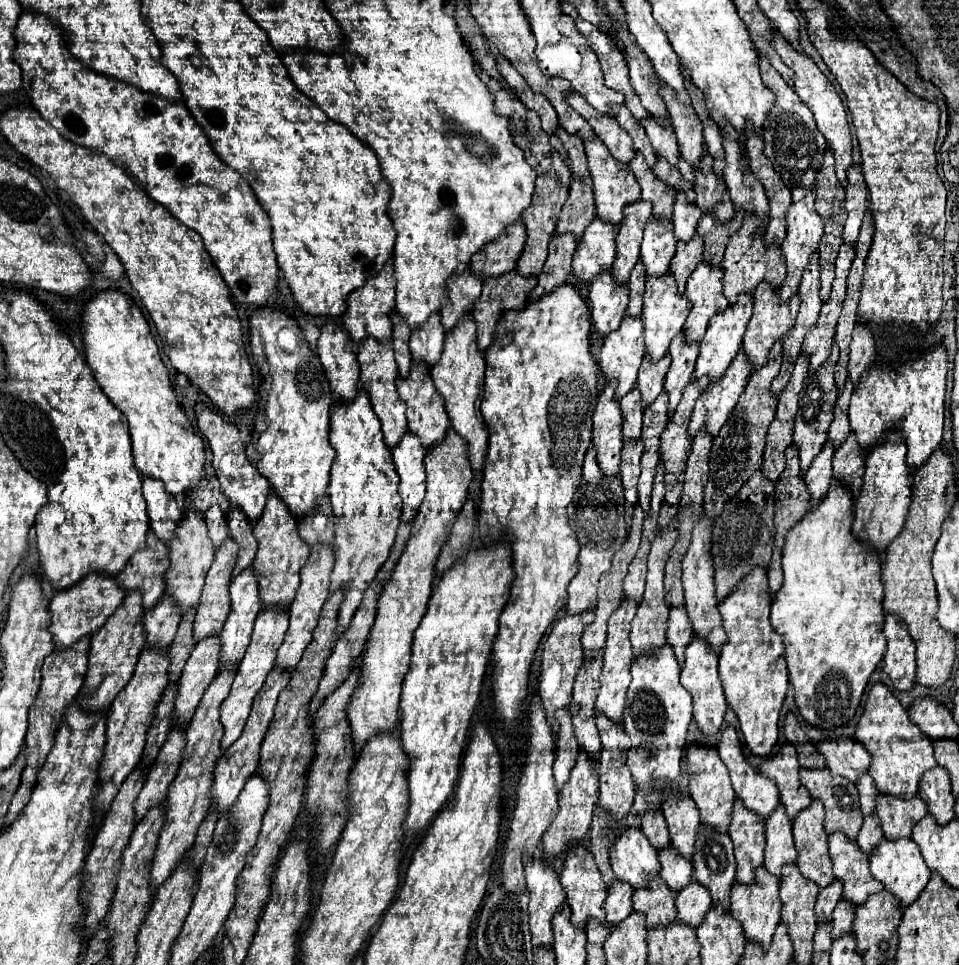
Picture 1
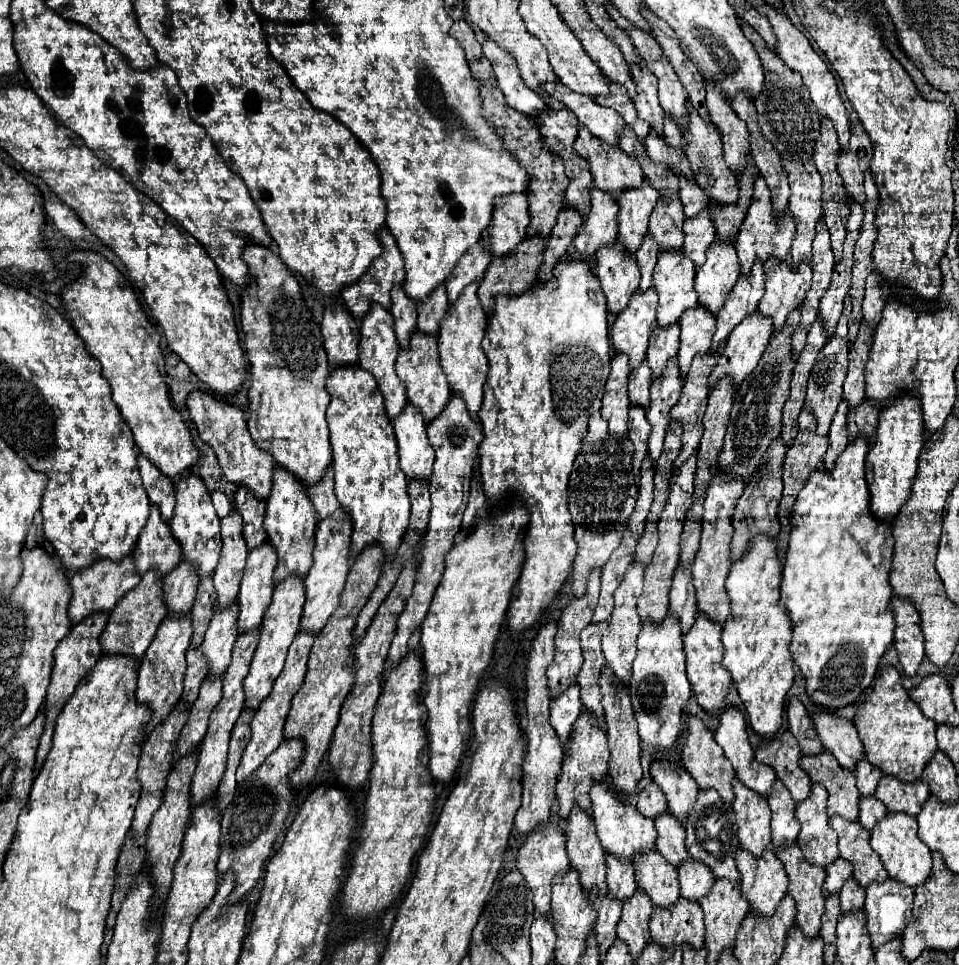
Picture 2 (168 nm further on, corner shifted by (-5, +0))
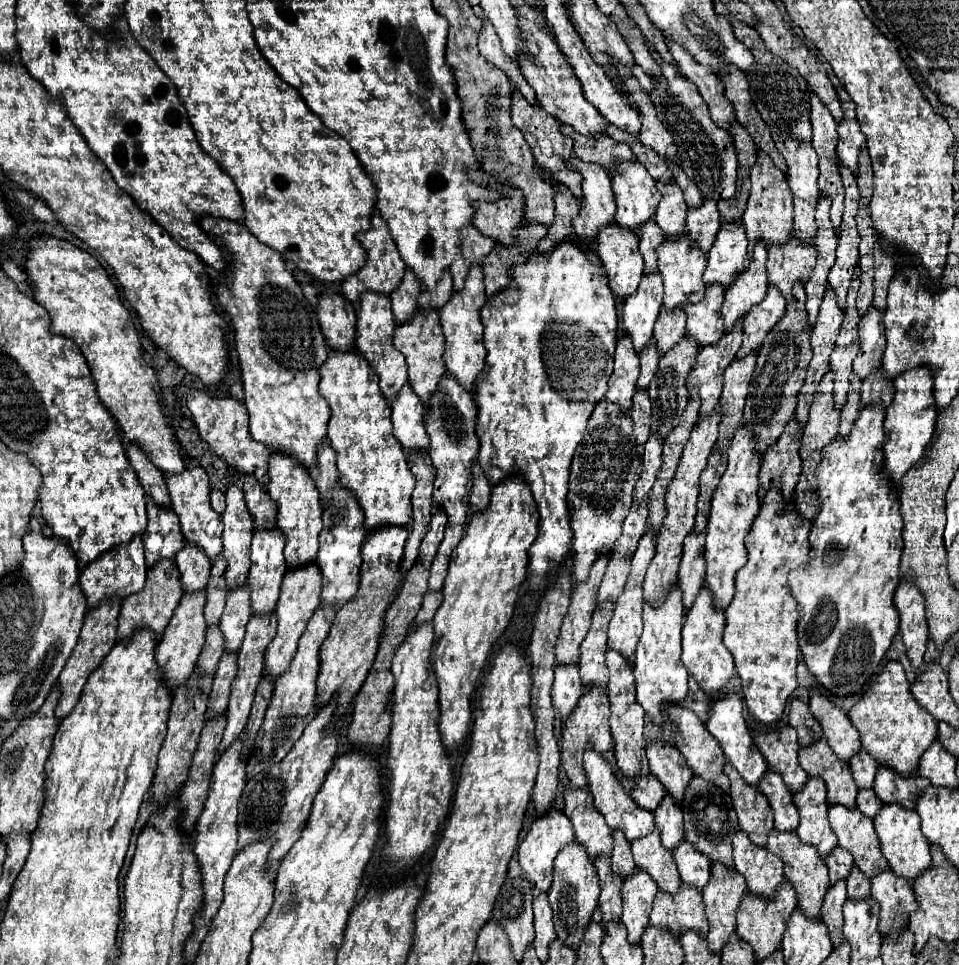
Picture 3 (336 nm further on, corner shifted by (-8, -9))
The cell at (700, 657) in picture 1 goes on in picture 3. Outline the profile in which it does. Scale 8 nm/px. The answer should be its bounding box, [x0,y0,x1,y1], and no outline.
[682,587,734,693]

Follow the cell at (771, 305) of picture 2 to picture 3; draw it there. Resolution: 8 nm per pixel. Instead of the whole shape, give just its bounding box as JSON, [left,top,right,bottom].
[766,235,816,301]

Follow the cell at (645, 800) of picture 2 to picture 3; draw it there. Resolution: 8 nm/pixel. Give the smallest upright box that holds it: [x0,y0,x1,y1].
[632,775,666,811]

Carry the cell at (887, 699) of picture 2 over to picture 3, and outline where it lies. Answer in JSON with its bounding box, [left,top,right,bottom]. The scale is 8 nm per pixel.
[848,661,938,777]

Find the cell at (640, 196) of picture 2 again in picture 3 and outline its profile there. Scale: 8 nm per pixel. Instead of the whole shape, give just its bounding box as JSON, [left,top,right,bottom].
[610,161,662,231]

